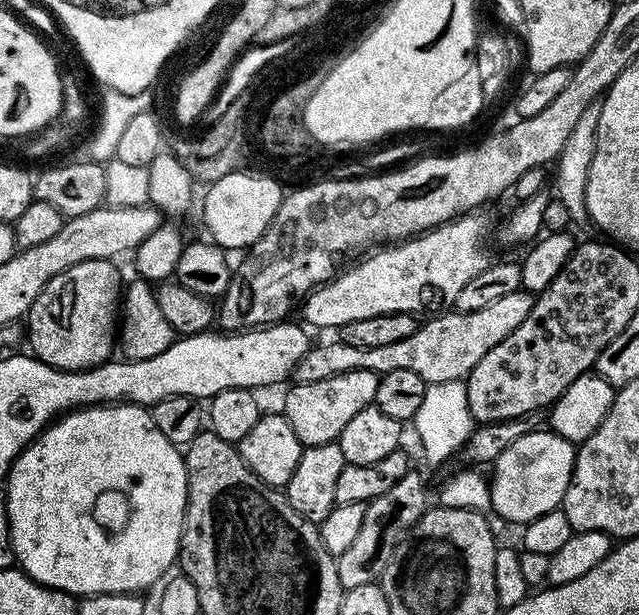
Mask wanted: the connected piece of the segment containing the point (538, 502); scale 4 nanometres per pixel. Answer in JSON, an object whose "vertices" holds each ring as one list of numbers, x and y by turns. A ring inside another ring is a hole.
{"vertices":[[539,428,520,436,492,463,494,479,489,479,490,506,508,524,525,524,562,505,562,497,574,471,575,443,564,440,549,428]]}

